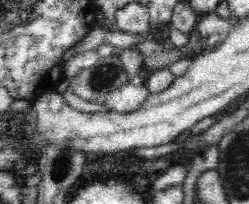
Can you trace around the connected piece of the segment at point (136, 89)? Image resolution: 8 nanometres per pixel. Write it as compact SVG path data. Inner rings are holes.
M127 81L119 89L107 94L104 105L110 111L117 113L135 113L149 94L150 91L146 85L138 81Z

